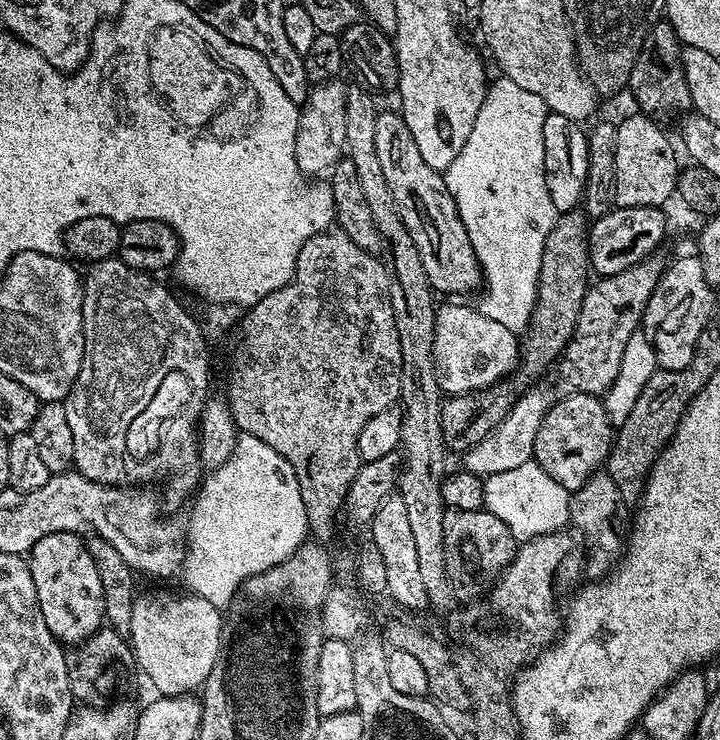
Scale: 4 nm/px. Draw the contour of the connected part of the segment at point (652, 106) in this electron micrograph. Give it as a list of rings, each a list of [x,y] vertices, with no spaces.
[[[658,22],[646,34],[642,42],[642,50],[638,50],[638,58],[634,62],[634,70],[630,70],[627,91],[632,92],[641,113],[653,118],[672,116],[675,112],[684,114],[692,108],[690,86],[686,82],[684,68],[680,65],[682,45],[676,37],[676,30],[667,22]]]

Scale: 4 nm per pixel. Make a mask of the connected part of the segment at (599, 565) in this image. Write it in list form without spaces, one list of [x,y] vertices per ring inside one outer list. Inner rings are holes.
[[[601,470],[595,476],[591,476],[577,492],[571,493],[566,500],[566,516],[570,521],[571,527],[582,537],[586,545],[586,572],[589,577],[603,578],[616,567],[619,559],[624,554],[626,547],[626,520],[624,524],[623,516],[625,509],[622,507],[622,501],[618,494],[618,486],[614,486],[611,477],[607,471]]]

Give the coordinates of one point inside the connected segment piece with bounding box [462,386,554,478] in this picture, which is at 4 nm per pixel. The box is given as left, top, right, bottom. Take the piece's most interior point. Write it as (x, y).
(507, 448)

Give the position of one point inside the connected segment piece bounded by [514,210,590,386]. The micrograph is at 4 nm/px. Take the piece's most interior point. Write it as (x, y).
(563, 283)

